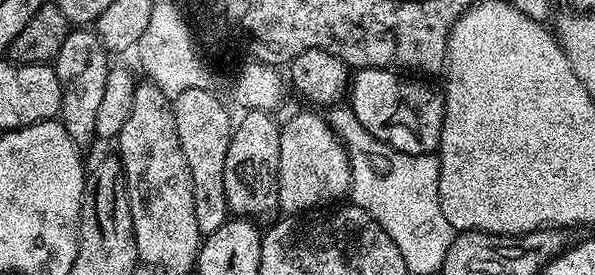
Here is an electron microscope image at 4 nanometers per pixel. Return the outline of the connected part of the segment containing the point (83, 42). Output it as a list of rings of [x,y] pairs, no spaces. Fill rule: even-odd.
[[[76,26],[69,31],[66,42],[62,42],[62,50],[58,50],[54,61],[58,82],[62,86],[59,119],[72,141],[81,146],[87,146],[91,140],[97,139],[98,110],[102,103],[102,90],[106,90],[106,78],[110,71],[108,59],[110,53],[96,37],[95,31],[88,26]]]

